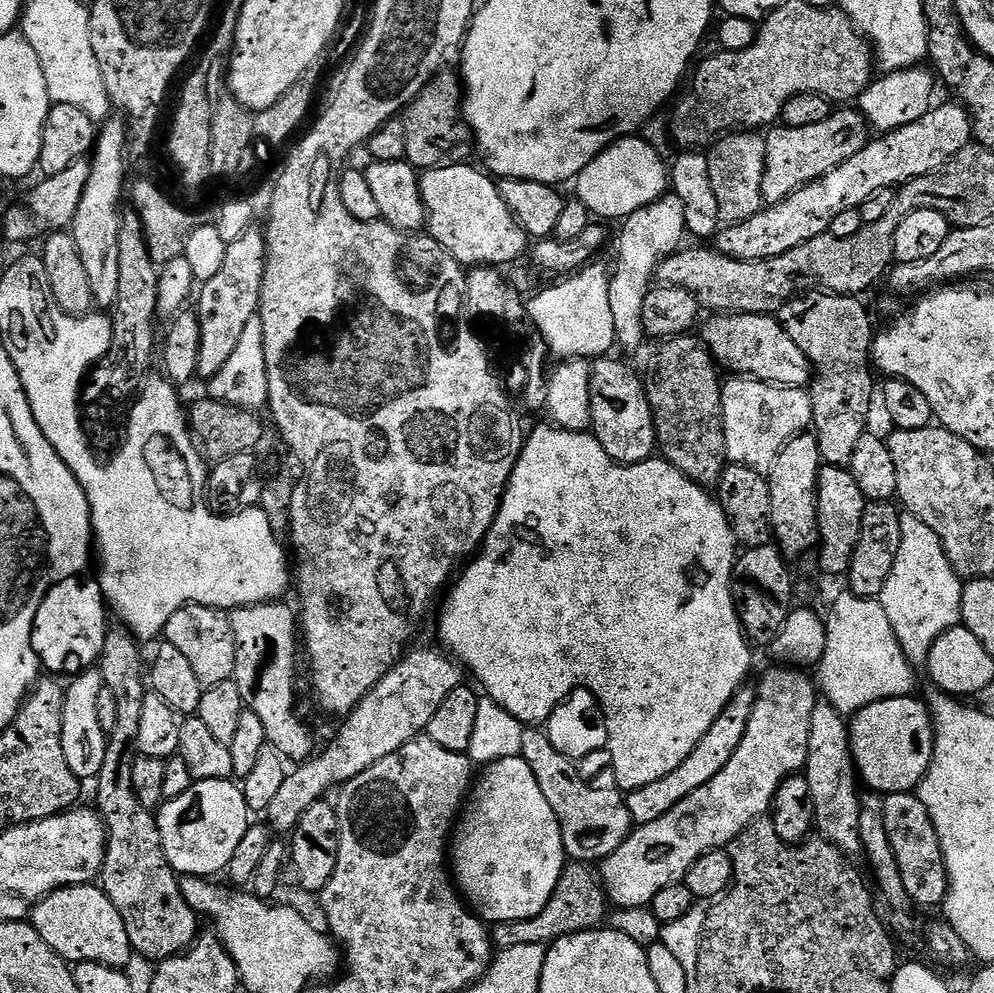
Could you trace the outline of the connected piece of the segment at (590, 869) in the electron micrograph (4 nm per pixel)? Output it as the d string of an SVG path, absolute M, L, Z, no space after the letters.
M588 862L565 863L564 872L558 878L558 886L546 902L542 914L534 914L534 918L502 922L491 929L492 943L497 949L510 946L545 946L563 936L573 936L579 932L590 932L605 923L604 915L610 909L610 901L604 892L603 883L597 869Z

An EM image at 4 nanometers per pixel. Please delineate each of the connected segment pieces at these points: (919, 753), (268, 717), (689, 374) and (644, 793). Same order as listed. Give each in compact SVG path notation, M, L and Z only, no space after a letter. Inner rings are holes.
M915 695L895 696L874 702L851 717L852 762L865 789L881 794L919 789L932 761L936 733L927 703L916 699Z
M269 602L251 604L249 608L231 609L230 619L232 633L236 643L235 682L238 690L242 690L244 707L247 711L258 714L262 722L262 730L266 730L266 741L277 753L289 756L292 762L303 762L313 755L312 732L300 721L300 716L292 707L296 704L296 696L292 693L292 683L296 680L296 648L298 652L298 616L285 602Z
M699 335L669 336L657 344L652 352L652 368L642 372L642 379L659 451L663 459L696 484L715 486L726 467L718 366Z
M755 687L741 688L734 694L734 698L730 698L726 710L722 710L722 714L714 718L714 726L710 726L710 730L702 734L702 742L694 746L686 762L682 762L678 770L666 774L666 778L658 778L658 782L650 782L650 786L634 788L627 793L626 799L633 825L639 826L646 822L654 822L657 818L662 818L662 814L670 814L670 810L674 810L674 806L678 806L682 798L694 794L698 786L706 786L706 782L710 782L710 778L714 778L714 774L718 774L718 770L722 770L722 766L726 766L726 762L734 758L734 750L738 750L746 734L746 725L750 722L750 714L754 710L755 701Z

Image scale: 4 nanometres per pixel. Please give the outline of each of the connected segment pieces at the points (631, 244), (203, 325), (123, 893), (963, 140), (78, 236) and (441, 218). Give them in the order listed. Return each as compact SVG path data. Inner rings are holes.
M665 194L653 204L642 206L642 210L634 210L634 214L624 219L621 228L624 229L620 232L620 261L616 264L616 272L614 268L611 273L608 293L617 345L632 352L646 343L642 306L646 302L646 294L653 287L658 265L666 257L679 252L685 243L686 214L675 194Z
M251 230L242 234L237 241L229 243L222 261L222 270L214 278L202 284L200 289L200 349L196 376L207 382L226 366L230 354L234 354L242 333L246 331L246 322L260 311L262 278L264 277L264 259L268 253L266 236L263 231Z
M116 626L107 633L105 646L98 661L98 671L107 695L116 704L114 726L107 733L106 758L102 762L102 770L94 781L96 787L95 807L101 816L106 818L106 847L104 850L104 871L98 880L104 893L114 902L118 914L126 922L126 934L132 943L133 953L137 957L145 956L151 962L168 960L188 951L198 939L196 920L198 913L186 902L180 889L178 873L170 866L164 853L160 827L156 824L156 816L138 802L134 782L132 781L132 761L138 742L138 726L142 719L142 702L146 695L146 660L140 657L141 645L135 636L123 626Z
M959 102L951 103L937 103L926 114L922 114L918 122L910 122L910 126L902 126L893 132L869 139L867 146L858 150L854 158L846 158L846 162L830 170L830 174L822 174L822 178L794 190L794 194L790 194L782 202L761 208L758 214L750 218L721 227L714 237L716 251L735 260L769 260L781 256L786 254L786 250L794 250L794 246L802 246L802 242L810 242L810 238L825 235L831 229L834 218L838 218L838 214L843 214L845 210L860 209L862 202L866 202L866 198L870 198L880 188L896 188L908 184L914 178L936 172L973 139L972 117L968 115L968 109Z
M109 118L103 121L96 138L96 147L90 153L90 178L86 182L86 190L82 190L82 202L78 202L78 210L72 219L70 234L78 246L78 258L82 258L82 266L90 280L92 303L97 309L111 310L116 306L118 298L118 234L122 223L122 207L120 199L125 199L124 167L128 160L124 155L130 152L130 132L123 119Z
M457 162L445 168L429 168L420 176L420 193L426 209L426 232L452 255L461 266L505 266L512 264L530 248L530 237L516 221L510 206L502 202L499 183L487 171Z

